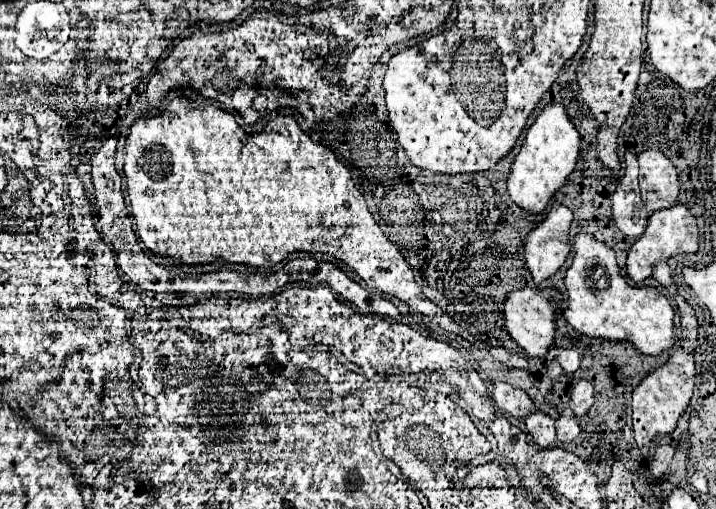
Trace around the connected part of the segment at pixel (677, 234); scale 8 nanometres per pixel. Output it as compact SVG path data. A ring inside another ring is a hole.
M672 206L664 210L656 210L648 216L648 224L644 236L640 236L628 250L626 270L634 282L642 282L652 274L652 268L658 260L666 260L680 252L696 252L698 250L698 230L696 220L686 206Z

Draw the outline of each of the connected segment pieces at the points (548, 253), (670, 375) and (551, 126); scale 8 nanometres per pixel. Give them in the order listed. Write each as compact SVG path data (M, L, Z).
M554 202L548 216L530 230L524 244L526 266L534 276L534 282L550 278L558 272L570 252L568 228L572 222L572 210Z
M682 338L676 352L668 358L664 366L654 368L652 372L646 374L646 378L634 388L632 392L632 410L634 410L634 438L642 454L648 454L650 440L656 434L670 434L676 428L676 422L680 414L686 410L690 398L692 398L692 388L694 388L694 348L696 342L690 338Z
M552 100L548 106L544 106L544 110L536 116L534 124L526 130L522 148L512 162L506 180L510 198L528 212L542 212L554 192L568 180L568 174L574 170L578 158L578 144L580 136L570 116L566 114L566 106Z

